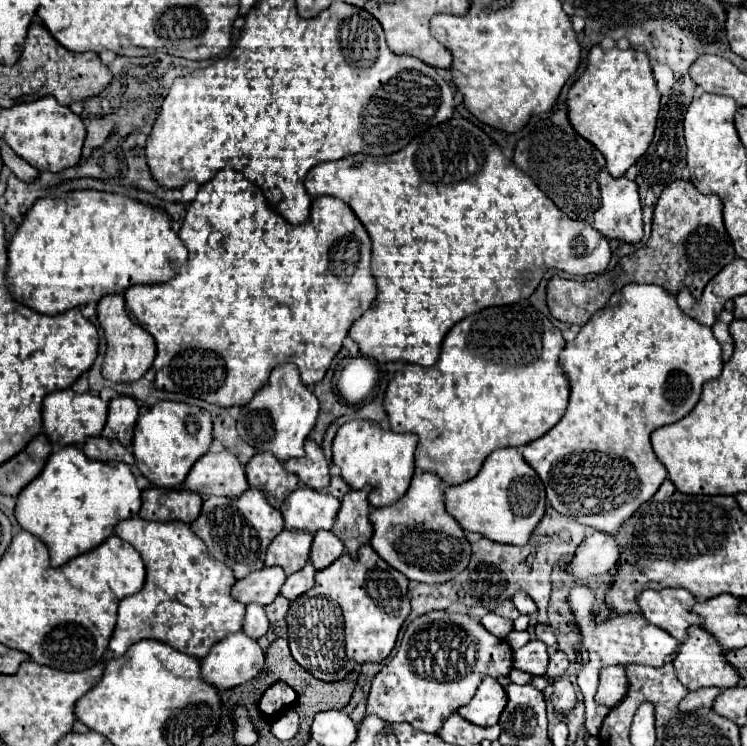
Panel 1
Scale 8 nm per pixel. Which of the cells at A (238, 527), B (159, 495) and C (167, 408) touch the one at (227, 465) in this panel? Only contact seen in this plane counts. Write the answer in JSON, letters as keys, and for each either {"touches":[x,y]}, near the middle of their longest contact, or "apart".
{"A":{"touches":[227,496]},"B":{"touches":[192,491]},"C":{"touches":[191,467]}}

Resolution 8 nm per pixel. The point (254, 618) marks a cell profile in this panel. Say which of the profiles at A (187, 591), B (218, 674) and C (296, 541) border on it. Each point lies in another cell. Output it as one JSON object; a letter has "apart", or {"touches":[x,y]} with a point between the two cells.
{"A":{"touches":[243,618]},"B":{"touches":[249,636]},"C":"apart"}

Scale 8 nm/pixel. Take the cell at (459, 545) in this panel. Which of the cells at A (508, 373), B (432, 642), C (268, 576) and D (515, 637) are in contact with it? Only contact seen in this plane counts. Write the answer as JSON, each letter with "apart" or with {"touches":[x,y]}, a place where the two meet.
{"A":{"touches":[433,473]},"B":"apart","C":"apart","D":"apart"}

